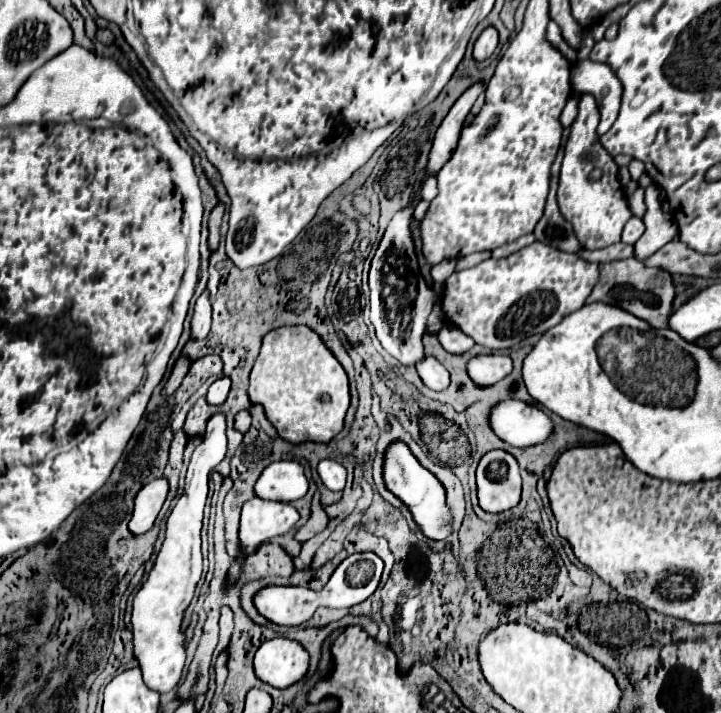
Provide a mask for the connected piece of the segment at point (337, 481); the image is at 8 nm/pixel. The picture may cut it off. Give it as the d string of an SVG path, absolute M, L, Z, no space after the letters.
M323 459L317 465L317 473L323 481L323 485L331 491L343 491L345 487L345 479L347 479L347 469L335 461L335 459Z

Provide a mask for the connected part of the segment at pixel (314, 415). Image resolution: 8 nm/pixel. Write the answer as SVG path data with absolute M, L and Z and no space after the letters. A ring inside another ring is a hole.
M305 325L279 327L263 337L261 353L249 377L249 399L265 407L267 419L285 441L327 443L343 429L349 381L341 363L313 329Z

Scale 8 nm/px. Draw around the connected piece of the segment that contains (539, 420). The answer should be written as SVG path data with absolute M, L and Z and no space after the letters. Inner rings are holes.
M515 399L497 403L491 409L489 423L499 439L515 447L543 443L553 431L551 419L539 407Z

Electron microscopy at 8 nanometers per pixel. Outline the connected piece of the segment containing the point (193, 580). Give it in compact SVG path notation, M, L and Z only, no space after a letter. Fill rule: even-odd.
M217 413L209 419L201 445L193 451L183 495L177 499L177 505L171 509L167 519L167 533L161 545L161 551L155 559L155 565L141 585L133 599L133 653L139 661L143 671L143 681L149 689L159 693L169 693L181 679L185 667L185 631L181 629L185 611L193 599L197 583L201 579L201 523L203 523L203 509L207 499L207 481L209 473L227 453L227 437L225 437L225 415Z

